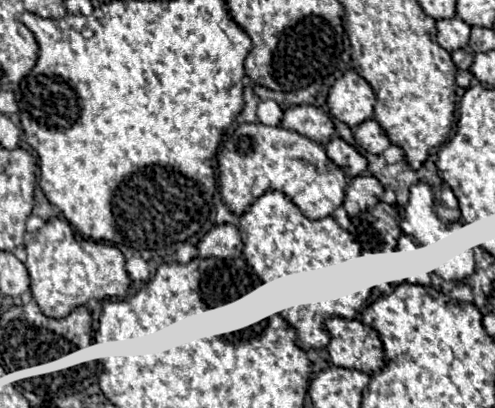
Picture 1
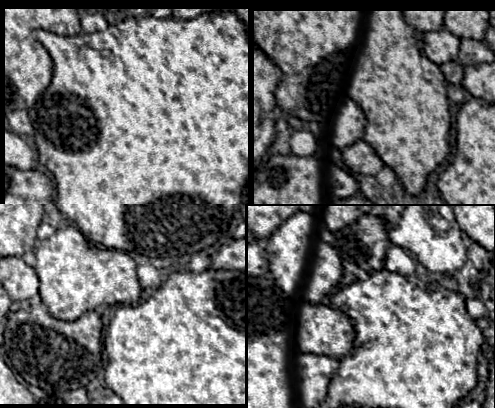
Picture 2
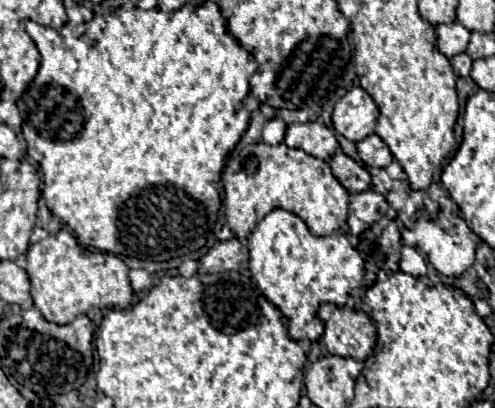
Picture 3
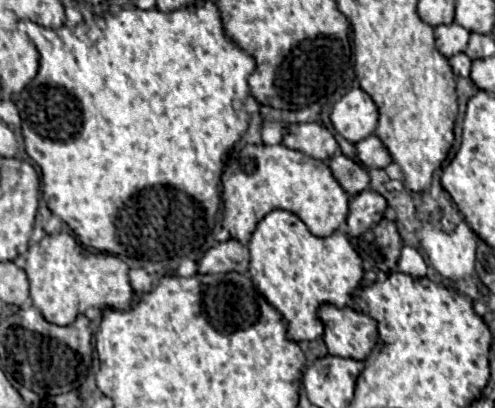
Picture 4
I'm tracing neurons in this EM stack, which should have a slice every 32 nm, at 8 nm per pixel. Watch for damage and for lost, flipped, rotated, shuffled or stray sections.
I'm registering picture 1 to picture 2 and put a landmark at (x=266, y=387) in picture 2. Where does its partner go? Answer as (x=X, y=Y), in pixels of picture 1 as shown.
(x=247, y=393)

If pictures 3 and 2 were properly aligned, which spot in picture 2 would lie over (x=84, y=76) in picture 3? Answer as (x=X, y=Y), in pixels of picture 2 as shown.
(x=98, y=86)

